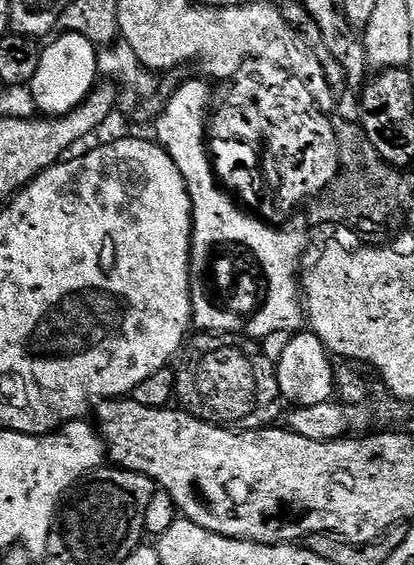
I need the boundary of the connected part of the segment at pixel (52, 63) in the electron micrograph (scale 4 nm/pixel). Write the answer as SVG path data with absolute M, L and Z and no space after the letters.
M60 33L58 37L52 37L46 43L48 46L44 45L40 49L37 73L29 83L31 98L39 109L36 111L43 116L62 116L73 113L87 100L100 77L96 43L85 40L85 36L80 34Z

